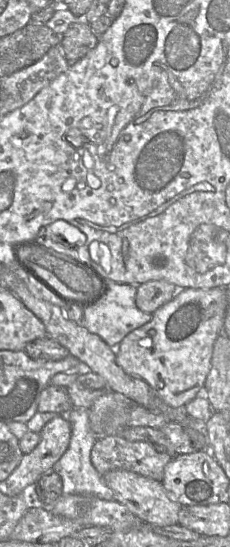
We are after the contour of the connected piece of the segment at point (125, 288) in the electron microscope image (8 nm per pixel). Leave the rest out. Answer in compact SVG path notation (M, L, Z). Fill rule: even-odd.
M107 280L104 294L95 303L83 310L81 325L89 332L98 335L113 349L133 330L148 323L152 314L139 310L135 304L137 286Z

